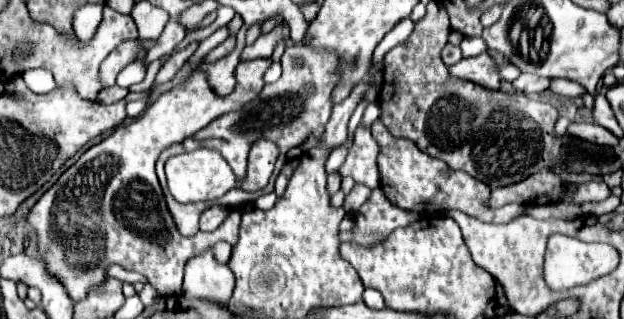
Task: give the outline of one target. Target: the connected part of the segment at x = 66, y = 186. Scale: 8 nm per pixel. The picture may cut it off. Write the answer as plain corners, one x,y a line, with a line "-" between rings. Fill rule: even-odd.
246,60
236,66
236,88
228,96
216,96
212,92
212,86
208,84
208,76
204,72
192,72
188,82
174,86
170,92
164,92
146,112
142,112
138,118
130,120
128,126
118,126
114,134
104,138
100,144
86,150
76,164
72,164
58,182
44,192
44,196
34,204
34,208
28,212
28,222
34,228
38,236
38,252
42,260
46,262
48,274
56,276
60,284
68,288
68,296
72,296
74,302
80,302
84,296
88,296
90,288
98,288
104,284
106,268
110,264
118,264
124,270
140,272
148,278
148,282
162,294
180,294
182,292
182,276
184,276
184,264
204,252
204,248
214,246
218,240
224,240
228,244
236,244
239,238
241,214
230,212
230,216
224,220
224,224
214,232
198,232
192,238
184,238
178,234
176,224
172,224
172,216
166,208
154,164
164,148
168,148
174,142
182,142
190,136
194,136
198,130
208,126
212,120
216,120
222,114
234,112
244,108
244,104
252,102
260,90
264,88
264,72
270,68
270,60

